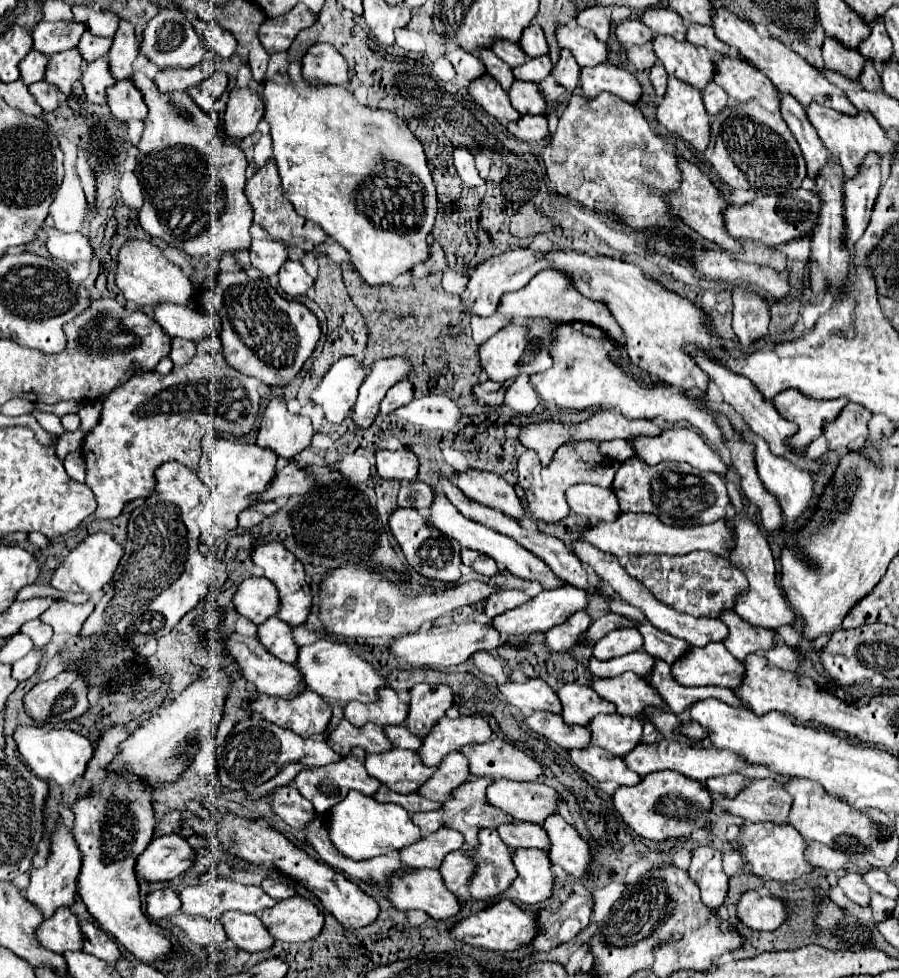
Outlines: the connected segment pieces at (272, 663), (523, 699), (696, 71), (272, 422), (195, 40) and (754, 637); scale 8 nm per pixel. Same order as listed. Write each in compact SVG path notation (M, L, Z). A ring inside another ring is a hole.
M238 632L232 634L224 642L224 654L238 664L242 678L248 684L252 684L260 694L290 698L290 696L296 696L298 692L304 690L302 688L302 680L298 680L298 672L294 672L294 666L270 656L270 652L266 652L266 648L262 648L260 640L254 638L254 636L242 636Z
M528 678L526 682L506 682L498 684L498 690L506 696L510 704L520 708L522 712L526 710L548 710L548 712L560 712L560 700L556 692L542 680L538 678Z
M654 36L652 48L670 76L702 90L714 76L714 56L706 48L690 42L678 42L670 36Z
M274 398L264 410L258 428L258 444L272 448L280 458L294 458L300 450L310 446L314 430L308 416L292 414L284 398Z
M162 8L160 14L148 22L144 30L144 40L140 46L142 46L142 54L148 56L158 66L158 70L192 68L194 64L200 64L206 54L206 48L202 46L192 24L186 20L184 12L180 12L178 8Z
M726 610L720 614L720 620L728 626L730 634L724 638L726 648L738 660L744 660L750 652L760 652L770 648L772 632L760 626L752 626L750 622L742 620L734 610Z

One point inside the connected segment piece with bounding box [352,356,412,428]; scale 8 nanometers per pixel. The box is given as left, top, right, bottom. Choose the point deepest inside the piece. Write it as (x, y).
(385, 373)

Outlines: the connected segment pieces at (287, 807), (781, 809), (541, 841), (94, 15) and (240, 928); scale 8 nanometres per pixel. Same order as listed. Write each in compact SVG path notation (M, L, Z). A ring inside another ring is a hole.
M294 786L274 788L268 794L268 798L270 798L272 812L296 830L302 830L306 820L310 820L310 816L314 816L312 804L306 798L302 798Z
M772 778L746 780L746 786L734 798L720 796L714 798L714 804L748 822L788 822L790 794Z
M508 822L498 826L498 834L504 840L508 848L540 848L546 850L546 832L542 832L542 826L532 822Z
M74 6L72 12L74 12L74 20L84 24L86 30L92 32L94 36L112 38L118 28L118 16L110 12L96 12L88 6Z
M224 912L218 918L224 926L226 938L234 942L240 950L256 952L268 950L274 944L274 938L262 926L256 914L240 914L240 912Z

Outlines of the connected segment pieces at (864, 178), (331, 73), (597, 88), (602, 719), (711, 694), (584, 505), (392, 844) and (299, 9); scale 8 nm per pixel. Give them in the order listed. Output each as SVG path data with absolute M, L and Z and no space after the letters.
M868 152L858 166L858 174L846 180L846 240L856 242L870 222L870 212L880 188L880 166L882 156Z
M326 42L312 44L302 56L302 76L310 84L346 84L348 64L342 54Z
M610 62L598 64L594 68L582 68L580 86L586 96L596 96L598 92L606 90L632 104L642 94L642 88L638 84L638 80L634 78L634 74L616 64L610 64Z
M598 714L588 724L592 744L616 754L626 756L642 740L642 722L638 718L620 714Z
M654 658L654 668L652 668L652 672L648 674L646 680L660 694L666 708L670 712L674 712L676 716L682 716L686 712L686 708L690 708L690 704L694 704L698 700L706 700L706 698L718 698L718 700L722 700L726 704L732 704L732 706L738 706L738 708L744 706L732 694L730 688L714 688L714 686L686 688L686 686L680 686L670 676L670 666L664 660L658 660L658 658Z
M576 484L566 490L566 502L574 514L588 520L610 522L620 514L618 502L610 488L600 488L594 484Z
M352 790L342 802L338 802L328 812L328 834L338 852L352 860L366 860L380 854L388 854L390 850L400 850L404 846L414 844L422 834L416 824L412 824L410 814L406 818L406 810L398 804L380 804L372 796L364 796Z
M298 4L290 12L278 18L266 18L266 22L258 30L258 36L268 54L282 52L290 48L290 44L294 42L300 30L310 28L316 20L318 16L310 12L310 8L306 8L304 4Z

